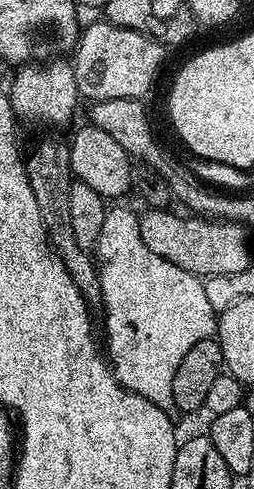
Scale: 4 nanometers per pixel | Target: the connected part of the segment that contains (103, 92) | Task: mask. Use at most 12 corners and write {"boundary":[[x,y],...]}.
{"boundary":[[105,20],[79,33],[72,65],[91,103],[145,99],[163,43]]}

